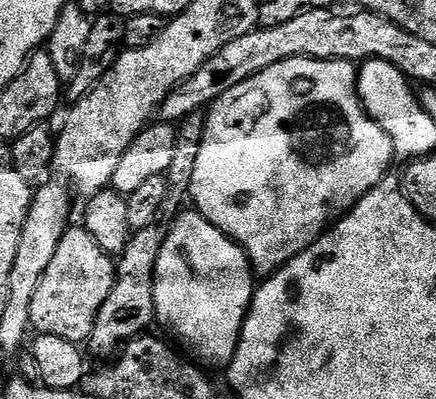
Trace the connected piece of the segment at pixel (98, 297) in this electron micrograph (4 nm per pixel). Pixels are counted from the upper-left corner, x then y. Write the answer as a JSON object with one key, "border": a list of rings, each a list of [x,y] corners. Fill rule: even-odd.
{"border":[[[70,227],[63,239],[59,239],[59,248],[55,250],[55,256],[51,258],[51,264],[31,299],[30,326],[40,335],[55,335],[74,343],[88,342],[95,319],[99,315],[99,307],[103,307],[103,303],[107,303],[107,295],[111,295],[114,272],[114,258],[105,253],[95,243],[95,239],[91,239],[87,230],[83,227]]]}

